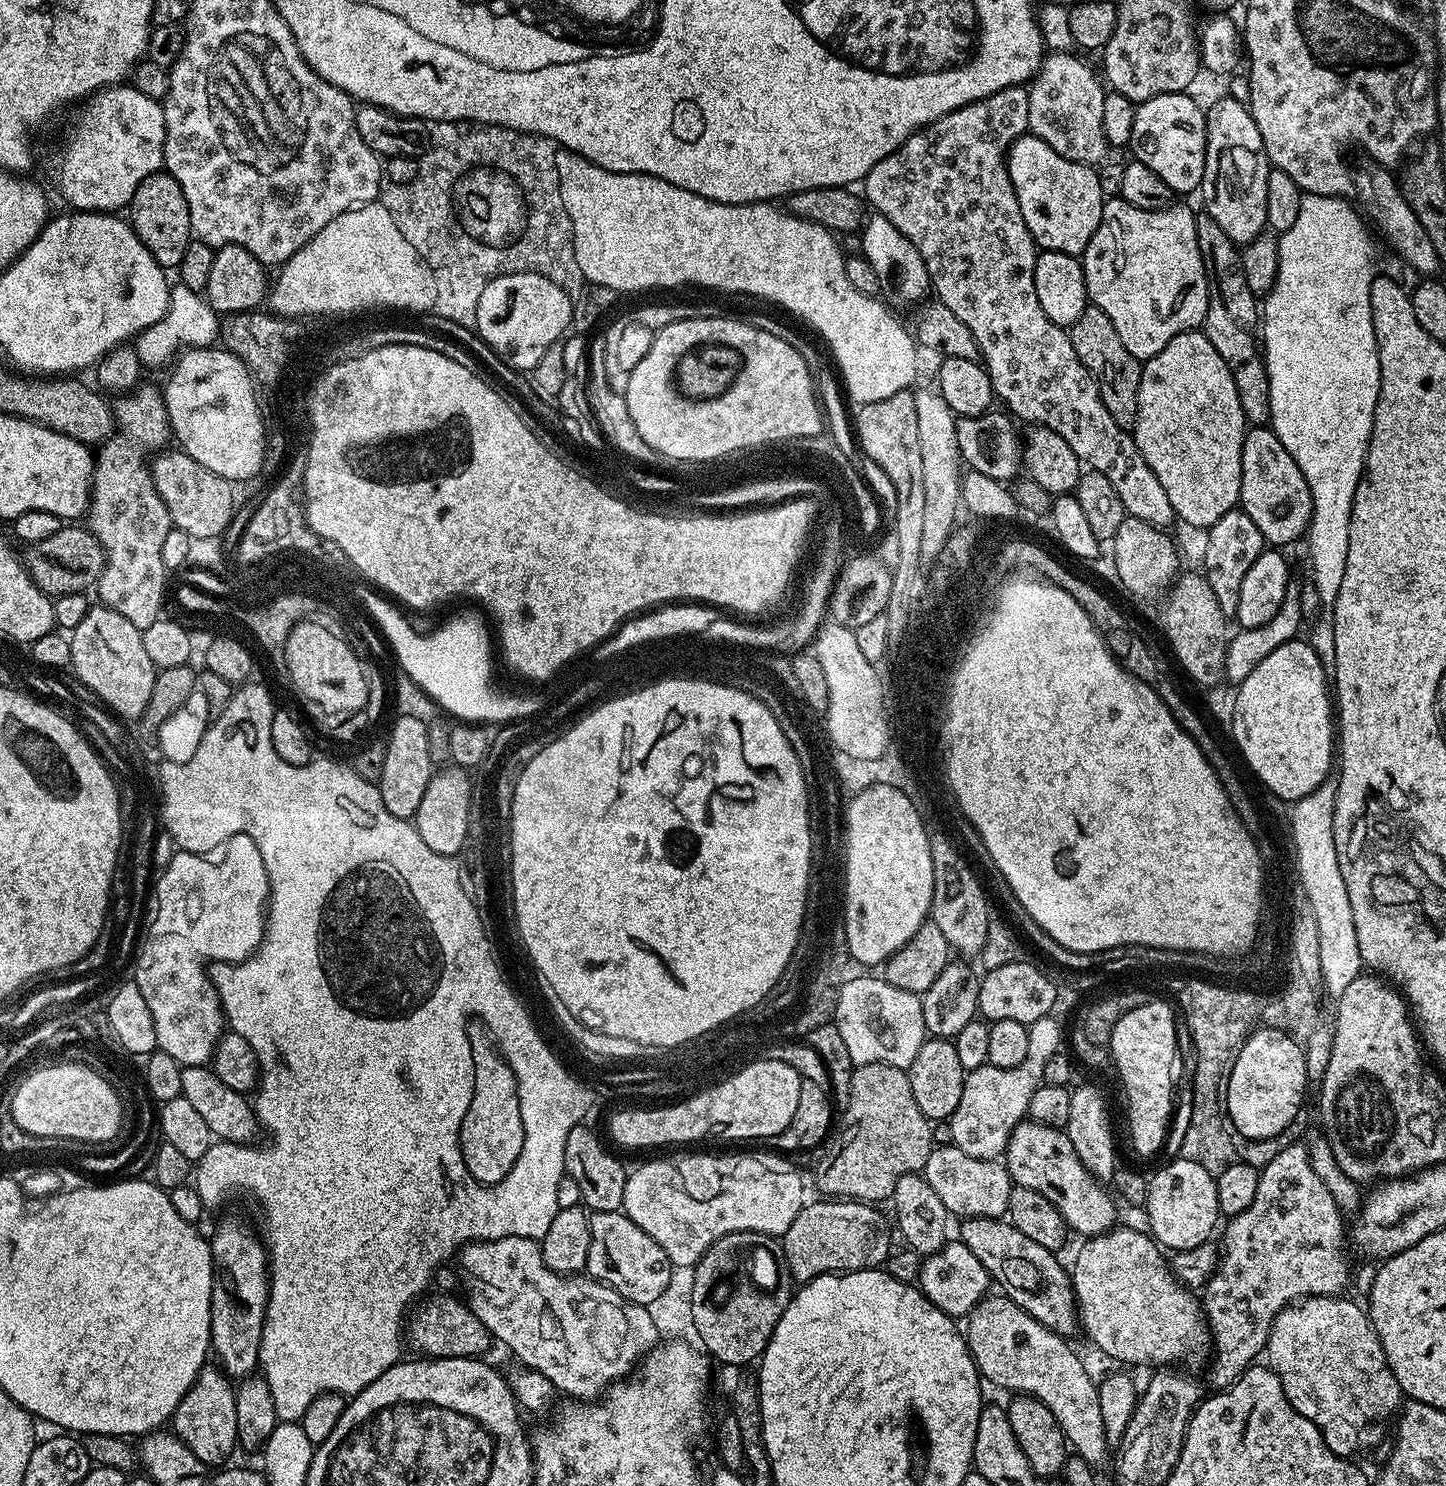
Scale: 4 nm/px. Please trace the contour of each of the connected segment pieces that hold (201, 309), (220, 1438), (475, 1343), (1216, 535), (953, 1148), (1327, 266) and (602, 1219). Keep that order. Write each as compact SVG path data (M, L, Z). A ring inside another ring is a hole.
M176 284L169 291L166 315L149 323L143 331L137 333L132 347L138 354L143 367L165 366L180 352L190 347L211 347L219 339L221 328L219 315L213 311L204 298L188 287Z
M205 1366L196 1375L196 1380L186 1390L182 1402L178 1402L176 1413L170 1421L176 1436L202 1461L205 1466L220 1466L232 1451L237 1451L236 1431L238 1422L234 1419L236 1390L233 1381L216 1366ZM224 1460L224 1461L223 1461Z
M448 1294L437 1295L438 1298L434 1298L428 1301L426 1304L421 1303L414 1311L414 1318L412 1317L406 1324L406 1342L408 1342L412 1349L418 1351L419 1355L433 1358L444 1359L446 1357L466 1357L471 1356L473 1358L483 1355L489 1346L493 1345L492 1336L489 1331L486 1330L482 1322L478 1321L477 1316L469 1310L468 1306L460 1299L460 1301L454 1299L456 1297Z
M1237 506L1231 508L1214 526L1207 529L1208 545L1204 548L1204 568L1202 575L1208 580L1218 603L1228 618L1235 617L1238 610L1238 594L1242 594L1242 578L1246 578L1246 570L1254 566L1254 562L1265 551L1266 541L1262 530L1254 526L1254 518Z
M949 1142L933 1147L930 1158L926 1158L923 1178L931 1189L942 1198L949 1214L956 1218L990 1216L1000 1218L1007 1213L1013 1188L1007 1167L999 1159L983 1160L964 1154L955 1143Z
M1304 194L1304 195L1301 195L1301 197L1300 197L1300 209L1299 209L1299 210L1298 210L1298 219L1297 219L1297 220L1296 220L1296 221L1295 221L1295 222L1294 222L1294 226L1290 226L1290 230L1286 230L1286 231L1285 231L1285 232L1281 232L1281 233L1279 233L1279 236L1278 236L1278 243L1277 243L1277 245L1276 245L1276 248L1277 248L1277 262L1278 262L1278 268L1277 268L1277 276L1276 276L1276 280L1275 280L1275 281L1274 281L1274 282L1273 282L1273 286L1272 286L1272 288L1271 288L1271 289L1269 289L1269 291L1268 291L1268 292L1267 292L1267 293L1266 293L1266 295L1265 295L1265 296L1264 296L1264 297L1263 297L1263 300L1262 300L1262 355L1263 355L1263 357L1264 357L1264 368L1265 368L1265 369L1266 369L1266 371L1268 371L1268 385L1269 385L1269 386L1270 386L1270 427L1271 427L1271 429L1272 429L1272 431L1273 431L1273 432L1275 432L1275 433L1276 433L1276 437L1277 437L1277 438L1278 438L1278 442L1282 442L1282 446L1286 446L1286 454L1290 454L1290 458L1294 458L1294 462L1298 462L1298 470L1302 470L1302 478L1306 478L1306 486L1310 486L1310 494L1311 494L1311 495L1312 495L1312 522L1311 522L1311 524L1309 524L1309 525L1308 525L1308 530L1307 530L1307 533L1306 533L1306 541L1307 541L1307 540L1308 540L1308 560L1309 560L1309 562L1310 562L1310 563L1312 563L1312 576L1310 576L1310 583L1312 583L1312 585L1313 585L1313 586L1314 586L1314 587L1316 587L1316 593L1317 593L1317 594L1318 594L1318 598L1319 598L1319 599L1320 599L1320 603L1321 603L1321 605L1324 605L1324 606L1331 606L1331 605L1333 605L1333 604L1335 604L1335 603L1336 603L1336 599L1337 599L1337 598L1338 598L1338 590L1339 590L1339 589L1340 589L1340 587L1341 587L1341 586L1342 586L1342 577L1344 577L1344 575L1345 575L1345 574L1346 574L1346 554L1347 554L1347 552L1349 552L1349 551L1350 551L1350 514L1351 514L1351 513L1352 513L1352 507L1353 507L1353 506L1354 506L1354 494L1355 494L1355 493L1356 493L1356 491L1357 491L1357 490L1358 490L1358 482L1359 482L1359 481L1360 481L1360 479L1361 479L1361 478L1362 478L1362 474L1363 474L1363 473L1364 473L1364 459L1365 459L1365 458L1367 458L1367 457L1368 457L1368 443L1369 443L1369 442L1370 442L1370 438L1371 438L1371 437L1372 437L1372 427L1373 427L1373 426L1374 426L1374 410L1375 410L1375 409L1376 409L1376 407L1377 407L1377 406L1378 406L1378 398L1379 398L1379 397L1380 397L1380 363L1379 363L1379 362L1378 362L1378 342L1377 342L1377 341L1376 341L1376 339L1375 339L1375 338L1374 338L1374 322L1373 322L1373 321L1372 321L1372 315L1371 315L1371 314L1370 314L1370 286L1371 286L1371 285L1372 285L1372 280L1373 280L1373 278L1374 278L1374 277L1375 277L1375 276L1377 276L1377 275L1378 275L1378 268L1376 268L1376 248L1375 248L1375 246L1374 246L1374 245L1372 245L1372 236L1373 236L1373 233L1372 233L1372 232L1371 232L1371 231L1370 231L1370 228L1369 228L1369 232L1370 232L1370 233L1368 233L1368 228L1367 228L1367 226L1366 226L1366 225L1364 225L1364 220L1363 220L1363 218L1362 218L1362 217L1360 217L1360 216L1359 216L1359 214L1358 214L1358 213L1356 213L1356 212L1355 212L1355 210L1354 210L1354 209L1352 209L1352 208L1351 208L1351 206L1350 206L1350 205L1348 205L1348 204L1347 204L1347 202L1346 202L1346 201L1344 201L1344 200L1347 200L1347 199L1345 199L1345 197L1344 197L1344 196L1343 196L1343 195L1339 195L1339 196L1323 196L1323 195L1322 195L1322 194Z
M592 1212L590 1222L590 1254L587 1275L601 1284L609 1284L632 1304L647 1306L658 1298L671 1280L672 1263L666 1258L666 1250L642 1230L630 1217L619 1212Z

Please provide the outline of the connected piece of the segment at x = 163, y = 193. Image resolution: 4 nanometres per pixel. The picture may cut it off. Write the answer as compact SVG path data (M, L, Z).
M166 171L150 174L138 186L130 205L130 223L136 229L138 238L150 250L150 254L160 267L165 270L179 269L182 254L186 250L188 241L193 239L190 210L186 206L186 194L182 194L182 186L174 182L174 178Z

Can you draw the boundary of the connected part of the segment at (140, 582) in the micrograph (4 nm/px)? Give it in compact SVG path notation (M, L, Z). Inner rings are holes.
M147 382L141 383L132 391L123 393L117 400L120 401L114 404L115 432L99 445L94 456L92 498L88 502L86 528L104 548L104 569L94 587L94 592L100 595L99 603L110 610L118 610L118 614L122 614L126 622L134 622L136 628L143 630L155 620L161 619L163 613L160 611L164 608L166 569L162 562L162 546L166 542L166 534L170 534L174 527L166 502L160 496L156 483L152 481L148 459L167 445L164 443L170 440L172 428L168 424L164 393L157 385L155 388Z

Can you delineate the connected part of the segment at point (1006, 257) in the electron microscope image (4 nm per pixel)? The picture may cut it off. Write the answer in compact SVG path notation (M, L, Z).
M1011 84L1009 88L998 90L998 94L990 94L990 98L982 98L938 118L872 167L862 181L863 195L879 215L894 222L894 226L914 242L926 262L935 299L950 306L950 310L966 322L970 334L974 334L995 399L999 403L1001 400L1005 404L1001 405L1017 421L1049 428L1066 438L1081 465L1110 478L1110 486L1118 490L1127 515L1168 530L1172 523L1177 523L1178 517L1174 506L1170 506L1170 498L1166 498L1166 490L1162 490L1162 482L1158 482L1154 470L1146 466L1146 458L1142 458L1133 433L1110 418L1110 410L1106 410L1102 402L1095 378L1080 363L1071 335L1050 322L1046 310L1038 306L1038 294L1034 290L1038 245L1022 218L1018 194L1014 194L1008 173L1008 149L1029 131L1029 107L1028 88Z

